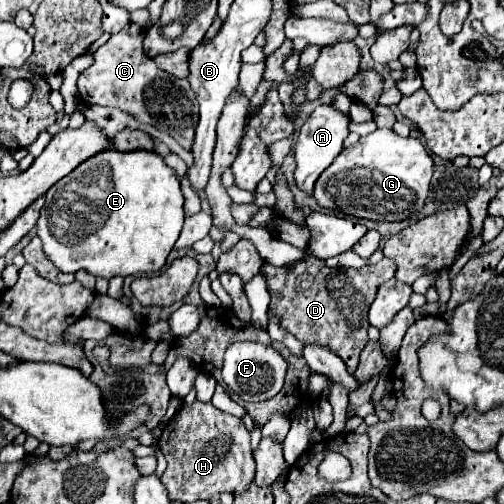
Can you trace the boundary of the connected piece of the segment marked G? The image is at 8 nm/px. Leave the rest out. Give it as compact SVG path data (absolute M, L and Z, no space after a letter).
M377 129L361 137L321 173L313 197L321 207L373 221L413 219L425 205L431 191L435 163L417 137L399 137L391 129Z

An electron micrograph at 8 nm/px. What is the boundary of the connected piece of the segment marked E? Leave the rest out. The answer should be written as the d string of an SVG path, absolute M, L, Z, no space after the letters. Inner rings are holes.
M107 147L107 151L99 151L99 155L93 155L91 159L87 159L83 165L79 165L75 171L71 171L67 177L63 177L61 181L57 181L57 183L47 191L47 195L45 195L45 205L43 205L41 217L39 217L39 221L37 221L37 235L39 235L41 241L43 241L43 251L47 253L47 257L55 263L57 269L61 269L61 271L65 271L65 273L75 273L75 271L79 271L79 269L85 269L85 271L89 271L91 275L95 275L95 277L105 277L105 279L111 279L111 277L115 277L115 275L127 277L127 275L139 275L139 273L155 273L155 271L159 271L159 269L165 265L165 261L167 261L167 257L169 257L169 253L171 253L171 249L173 249L173 245L175 245L175 241L177 241L177 237L179 237L179 231L181 231L183 221L185 221L183 203L185 203L185 197L183 197L183 193L181 193L181 183L179 183L179 179L177 179L177 173L175 173L175 169L171 169L171 167L165 163L165 159L163 159L157 151L125 151L125 153L123 153L123 151L115 151L113 147ZM73 189L83 189L83 195L81 195L81 197L73 195Z

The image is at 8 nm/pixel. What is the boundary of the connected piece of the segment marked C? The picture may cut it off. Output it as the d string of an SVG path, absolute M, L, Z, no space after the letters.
M127 23L117 35L101 45L93 53L93 65L79 75L79 99L85 105L117 107L135 121L151 125L159 131L169 133L183 149L191 151L195 137L195 123L199 121L199 105L187 79L177 79L161 71L153 59L143 51L143 27Z

